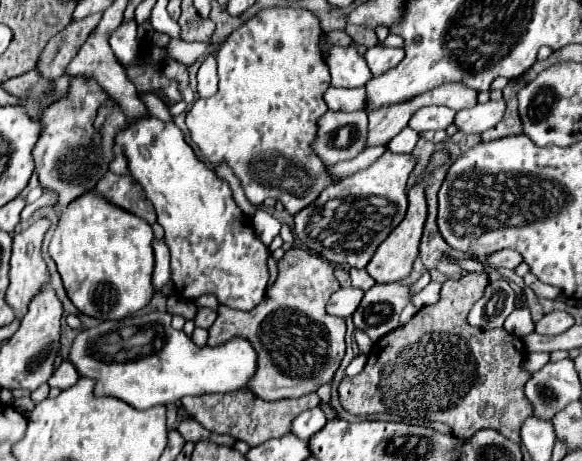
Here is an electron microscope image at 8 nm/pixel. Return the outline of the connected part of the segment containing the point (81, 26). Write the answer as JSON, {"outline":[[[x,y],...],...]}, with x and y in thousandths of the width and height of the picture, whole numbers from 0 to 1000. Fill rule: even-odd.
{"outline":[[[149,35],[136,48],[122,48],[115,61],[108,61],[108,69],[95,74],[67,126],[70,161],[81,169],[91,169],[91,161],[108,161],[119,134],[132,121],[156,65],[167,56],[167,48],[170,39]]]}

